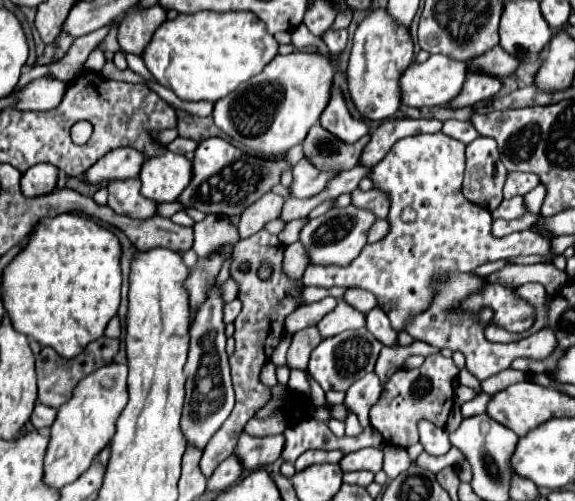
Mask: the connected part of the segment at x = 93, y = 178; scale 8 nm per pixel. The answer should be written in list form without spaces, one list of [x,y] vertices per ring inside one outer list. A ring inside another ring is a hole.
[[[115,148],[115,150],[107,152],[101,160],[97,160],[97,164],[93,164],[93,168],[89,168],[81,176],[81,180],[91,186],[99,186],[99,184],[111,182],[111,180],[137,178],[143,162],[145,162],[145,156],[141,156],[137,150]]]

